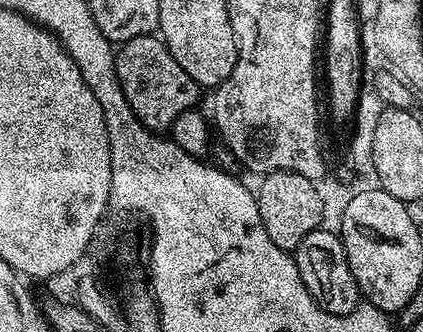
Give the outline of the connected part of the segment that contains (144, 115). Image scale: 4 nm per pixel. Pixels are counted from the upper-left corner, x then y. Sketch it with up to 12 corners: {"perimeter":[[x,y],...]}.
{"perimeter":[[156,34],[119,43],[116,75],[148,130],[171,131],[202,87]]}

